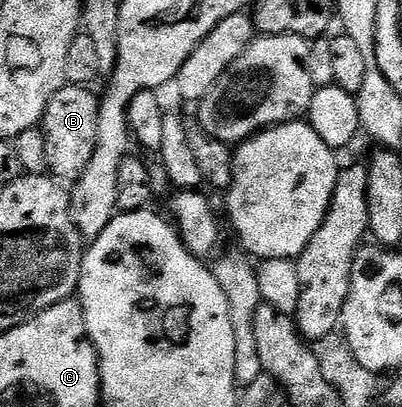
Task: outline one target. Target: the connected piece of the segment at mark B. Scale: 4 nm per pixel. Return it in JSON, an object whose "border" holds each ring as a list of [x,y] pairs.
{"border":[[[64,85],[49,99],[47,110],[43,112],[41,130],[44,135],[45,151],[47,152],[47,168],[56,178],[74,179],[89,167],[89,159],[93,159],[93,147],[97,143],[97,115],[99,114],[100,98],[91,94],[90,88],[82,85]]]}

